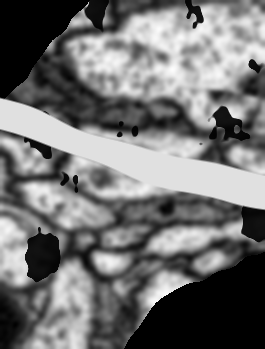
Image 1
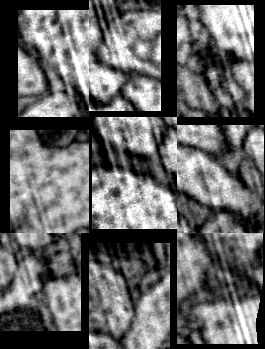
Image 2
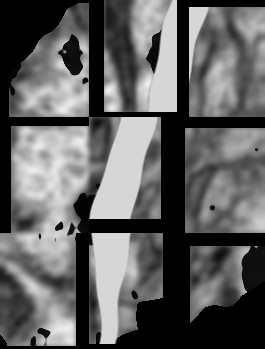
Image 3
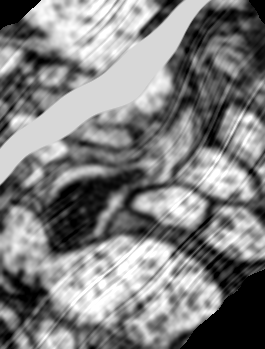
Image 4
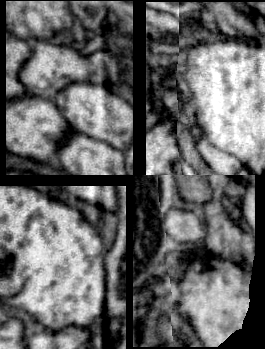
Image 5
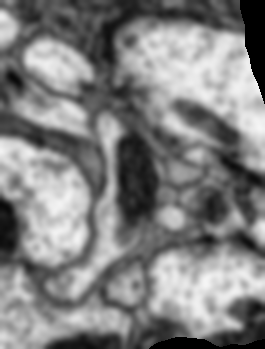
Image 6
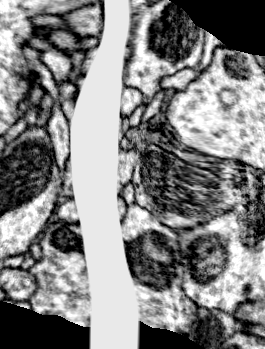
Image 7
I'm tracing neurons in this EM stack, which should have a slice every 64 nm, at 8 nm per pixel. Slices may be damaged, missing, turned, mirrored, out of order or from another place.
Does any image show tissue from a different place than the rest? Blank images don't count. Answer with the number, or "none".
7

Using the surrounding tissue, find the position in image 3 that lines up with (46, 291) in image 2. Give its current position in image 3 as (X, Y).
(61, 317)

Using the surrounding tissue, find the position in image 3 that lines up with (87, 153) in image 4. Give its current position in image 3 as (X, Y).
(189, 205)

